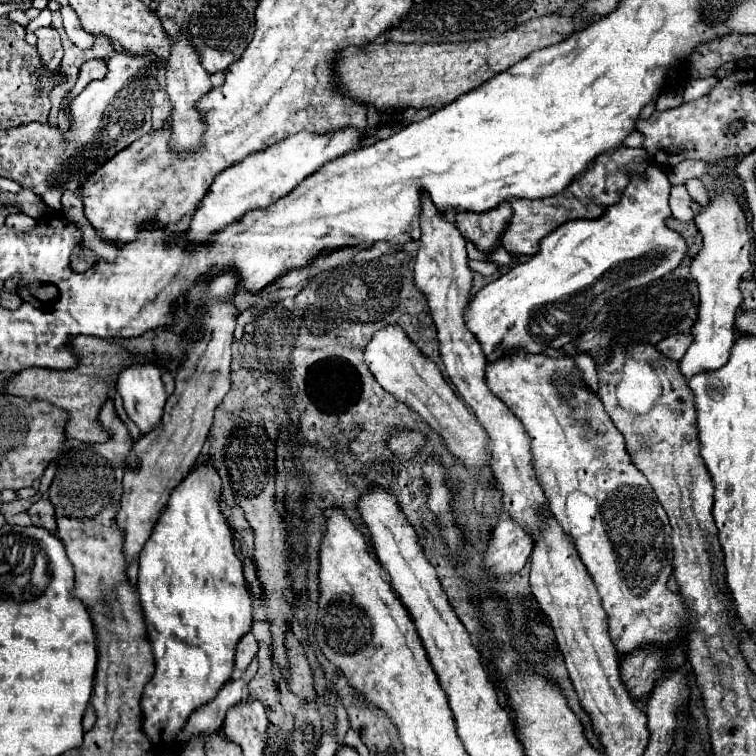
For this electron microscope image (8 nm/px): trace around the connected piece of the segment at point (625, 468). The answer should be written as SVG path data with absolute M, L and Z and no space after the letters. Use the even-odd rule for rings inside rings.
M517 349L501 355L497 361L487 361L485 383L519 417L525 433L529 435L537 479L545 491L553 517L573 539L579 557L599 591L603 609L607 611L609 633L617 645L617 651L627 655L641 645L671 643L677 639L677 635L687 635L687 609L683 599L667 589L667 579L673 569L671 527L667 515L645 475L631 463L623 435L603 411L601 399L587 389L573 359L553 359L541 353L535 355ZM553 375L575 377L575 391L569 401L565 401L555 389Z

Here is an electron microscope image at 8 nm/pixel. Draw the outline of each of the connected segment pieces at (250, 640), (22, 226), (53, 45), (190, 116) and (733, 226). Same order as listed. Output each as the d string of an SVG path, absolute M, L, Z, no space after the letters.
M253 633L243 635L243 639L237 643L237 653L235 653L235 669L243 671L255 657L257 653L257 641L253 637Z
M19 212L9 215L5 220L5 225L9 228L13 228L21 232L26 232L37 226L37 220L22 212Z
M43 27L35 31L37 35L37 51L43 59L43 65L47 65L47 69L57 69L63 57L63 47L61 47L61 39L55 27Z
M181 27L179 33L175 37L171 37L171 53L169 53L165 71L167 71L165 93L169 95L169 101L173 105L173 111L167 119L167 127L171 131L169 147L173 149L173 153L197 151L203 145L203 137L207 131L205 117L197 109L197 103L201 97L205 97L213 89L213 85L211 85L211 75L201 65L201 55L193 43L193 35L189 33L189 29Z
M717 161L709 167L709 175L717 181L717 189L711 193L711 199L705 209L695 215L695 225L703 235L703 249L691 261L691 277L699 285L701 305L699 319L691 329L695 341L681 359L681 371L685 377L693 377L699 371L717 369L727 363L729 349L735 341L733 319L735 311L741 305L741 291L737 285L743 279L743 273L751 267L751 237L747 233L747 217L737 201L737 193L723 189L727 167Z

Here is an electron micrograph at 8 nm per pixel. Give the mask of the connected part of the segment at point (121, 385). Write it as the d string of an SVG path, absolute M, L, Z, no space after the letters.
M133 363L117 375L117 391L123 397L125 411L137 427L147 433L161 421L167 393L161 381L161 369L153 363Z

